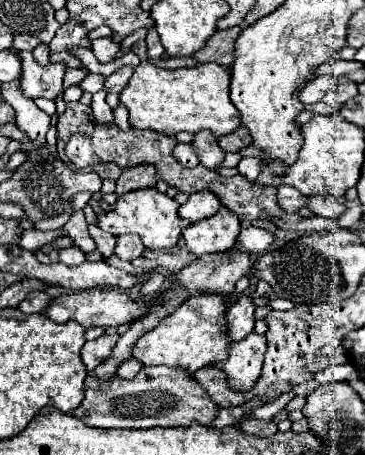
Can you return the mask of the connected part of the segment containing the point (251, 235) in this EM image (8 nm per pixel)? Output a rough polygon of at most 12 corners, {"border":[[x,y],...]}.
{"border":[[250,226],[240,232],[236,250],[252,258],[272,246],[274,234]]}

